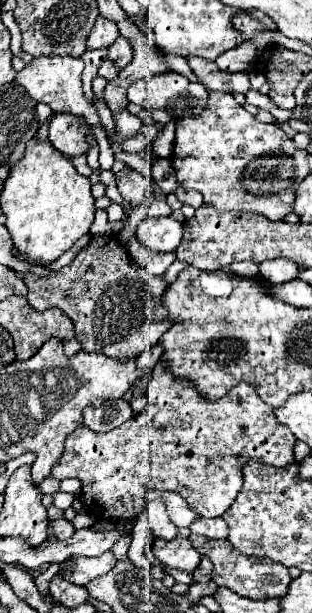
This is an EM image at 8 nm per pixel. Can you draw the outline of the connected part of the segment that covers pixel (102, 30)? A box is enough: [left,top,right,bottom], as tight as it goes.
[88,16,118,50]

